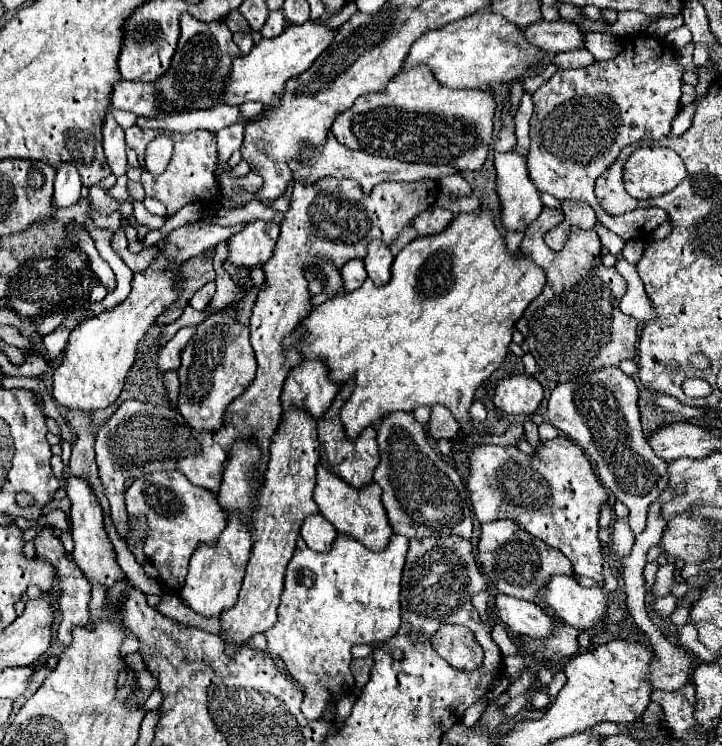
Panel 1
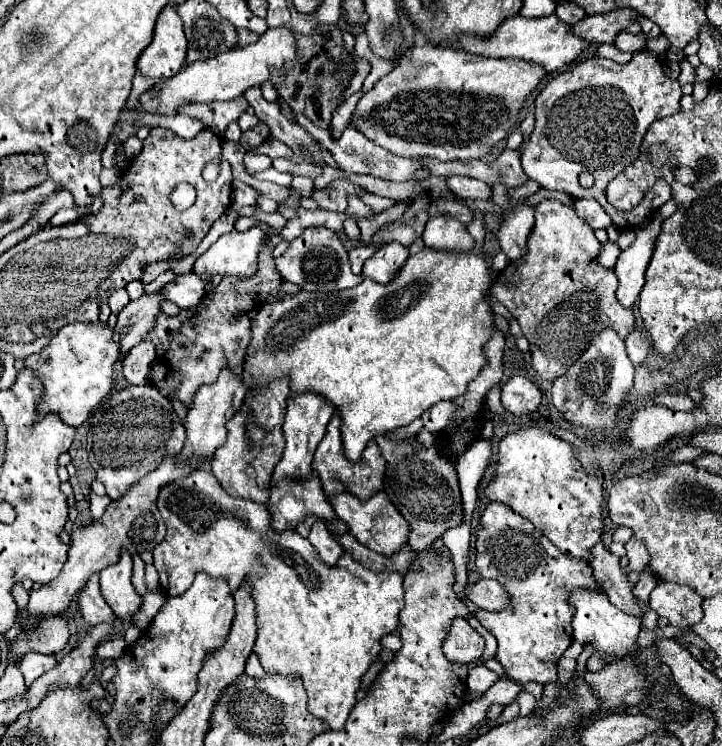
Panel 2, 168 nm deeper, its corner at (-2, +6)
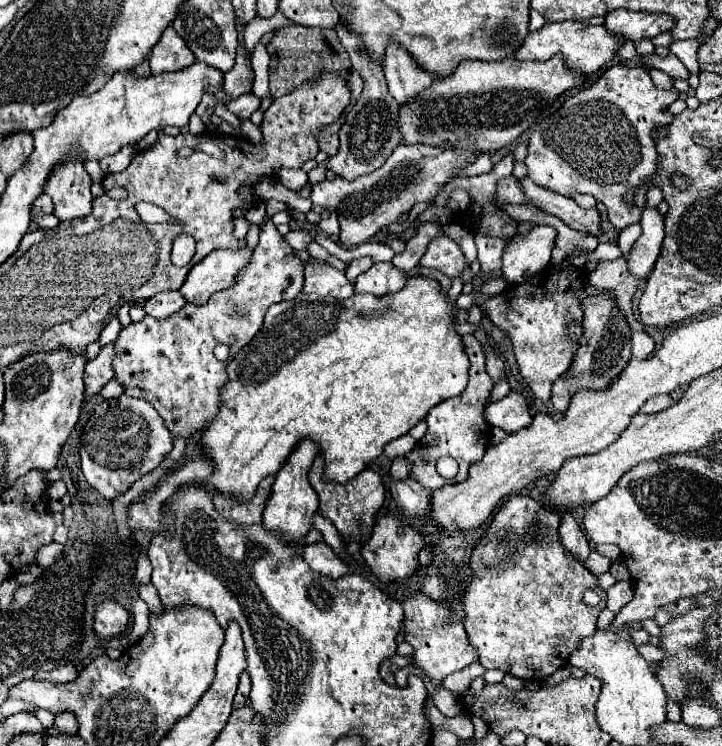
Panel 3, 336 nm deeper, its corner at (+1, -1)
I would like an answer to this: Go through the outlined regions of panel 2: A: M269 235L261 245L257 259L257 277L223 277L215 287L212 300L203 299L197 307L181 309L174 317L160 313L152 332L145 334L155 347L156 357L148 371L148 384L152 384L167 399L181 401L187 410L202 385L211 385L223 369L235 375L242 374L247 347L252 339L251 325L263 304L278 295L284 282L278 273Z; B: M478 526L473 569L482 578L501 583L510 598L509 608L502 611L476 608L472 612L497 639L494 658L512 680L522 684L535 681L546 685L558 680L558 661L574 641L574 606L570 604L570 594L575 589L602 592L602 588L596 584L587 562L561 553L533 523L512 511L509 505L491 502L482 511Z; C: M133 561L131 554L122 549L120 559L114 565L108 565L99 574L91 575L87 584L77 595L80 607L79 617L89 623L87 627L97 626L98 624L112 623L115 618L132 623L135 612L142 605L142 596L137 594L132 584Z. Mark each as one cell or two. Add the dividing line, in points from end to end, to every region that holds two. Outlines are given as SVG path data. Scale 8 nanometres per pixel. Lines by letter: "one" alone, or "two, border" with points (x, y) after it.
A: one
B: one
C: two, border (98, 574), (101, 596), (116, 616)

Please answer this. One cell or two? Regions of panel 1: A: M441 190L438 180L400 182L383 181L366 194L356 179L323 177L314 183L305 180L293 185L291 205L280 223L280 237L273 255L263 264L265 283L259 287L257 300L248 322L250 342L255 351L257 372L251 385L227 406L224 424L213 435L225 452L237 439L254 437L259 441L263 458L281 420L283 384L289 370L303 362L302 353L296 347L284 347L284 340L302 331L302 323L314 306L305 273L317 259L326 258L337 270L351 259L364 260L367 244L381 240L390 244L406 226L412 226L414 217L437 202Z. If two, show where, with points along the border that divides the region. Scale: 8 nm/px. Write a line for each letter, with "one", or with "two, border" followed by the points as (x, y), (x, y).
A: one

